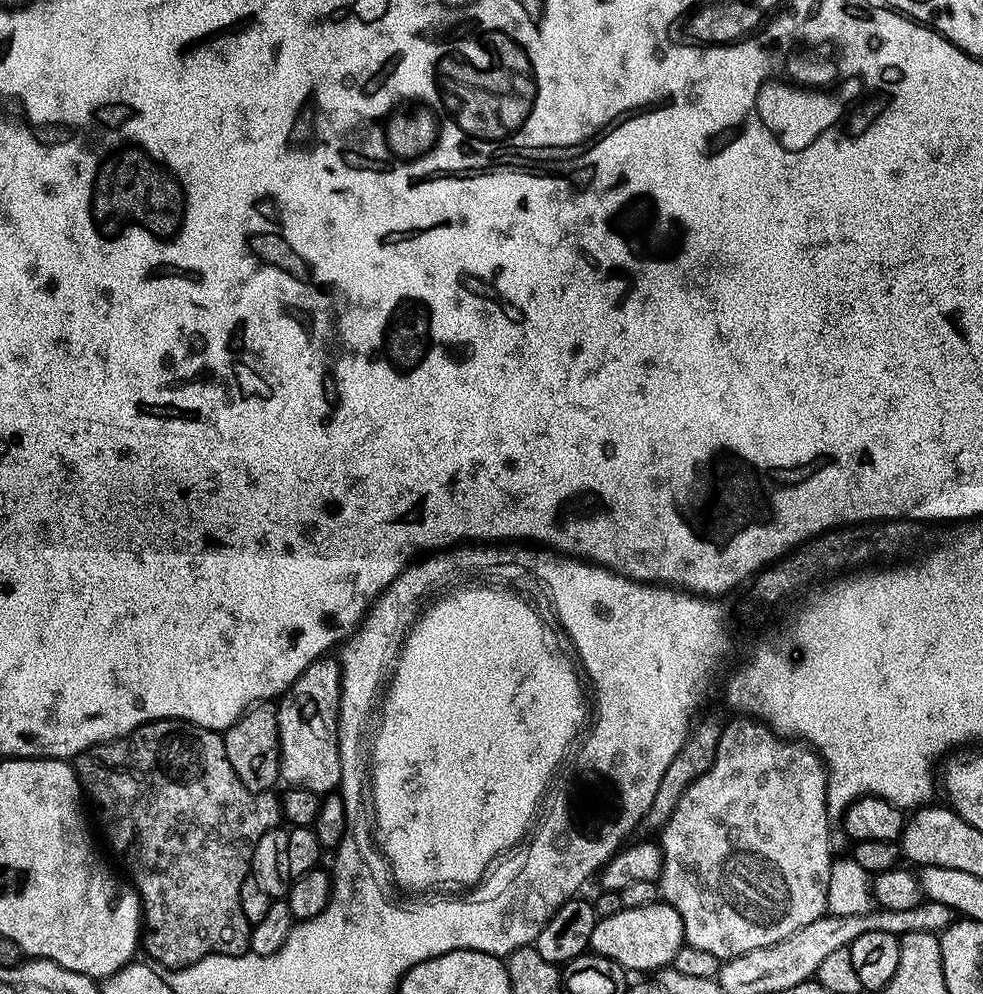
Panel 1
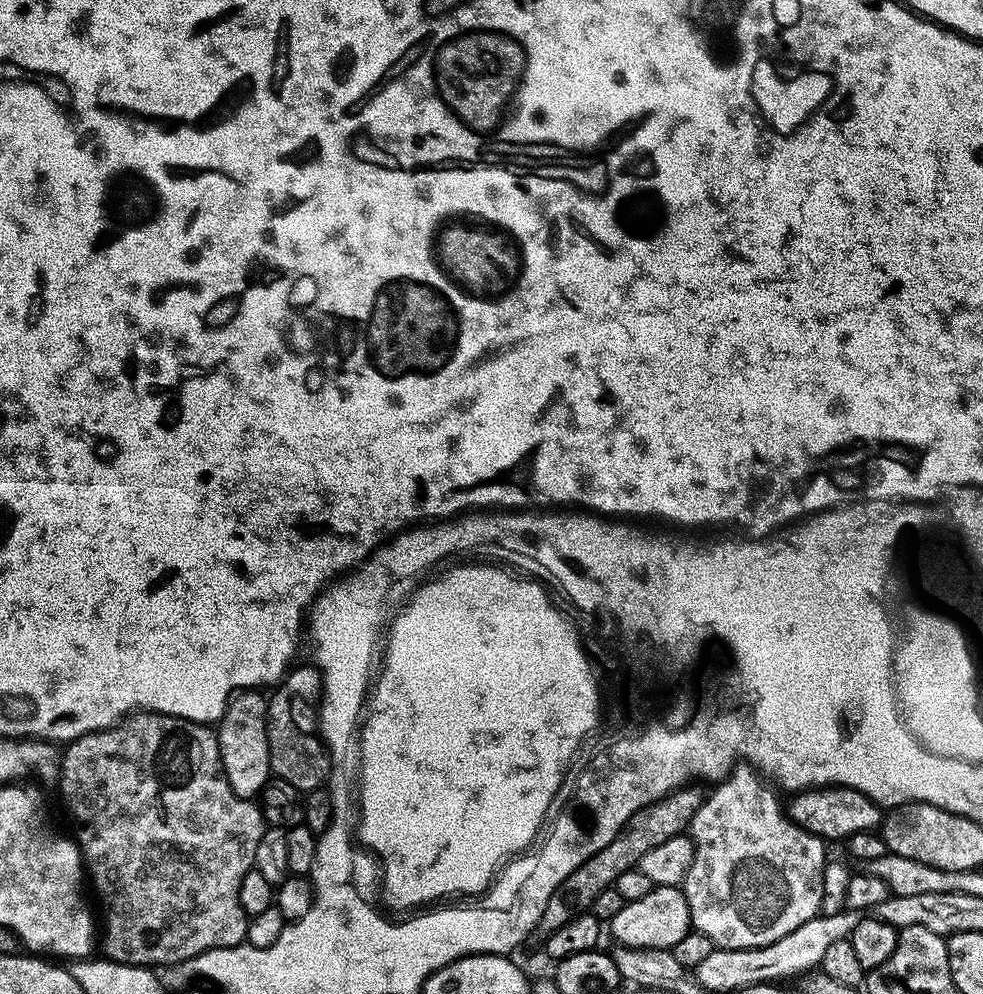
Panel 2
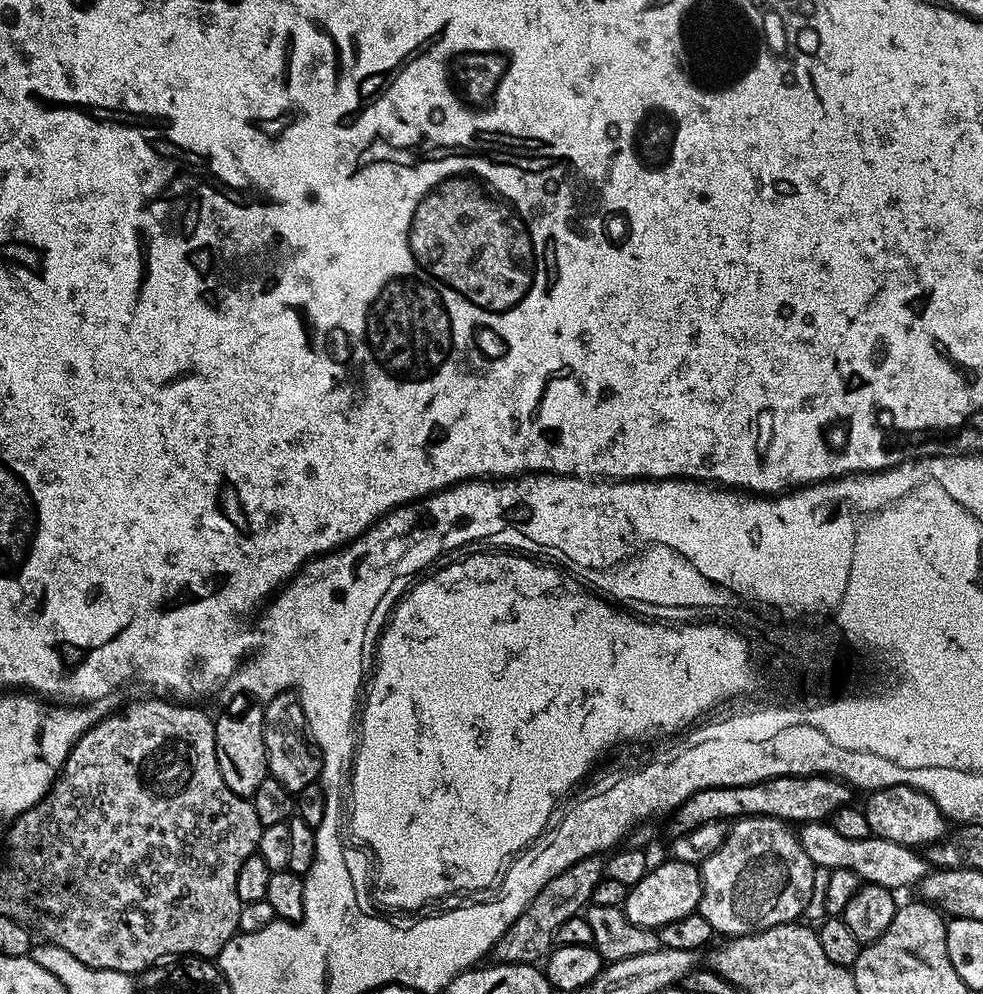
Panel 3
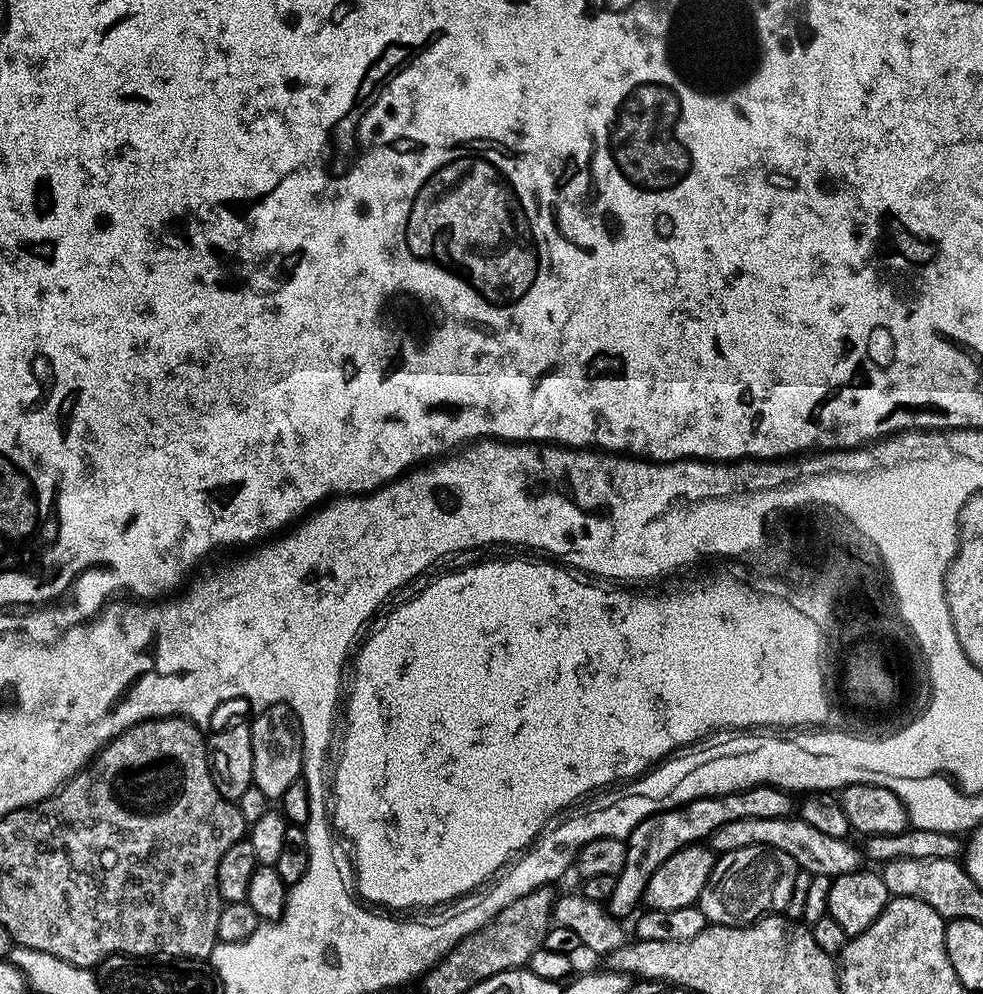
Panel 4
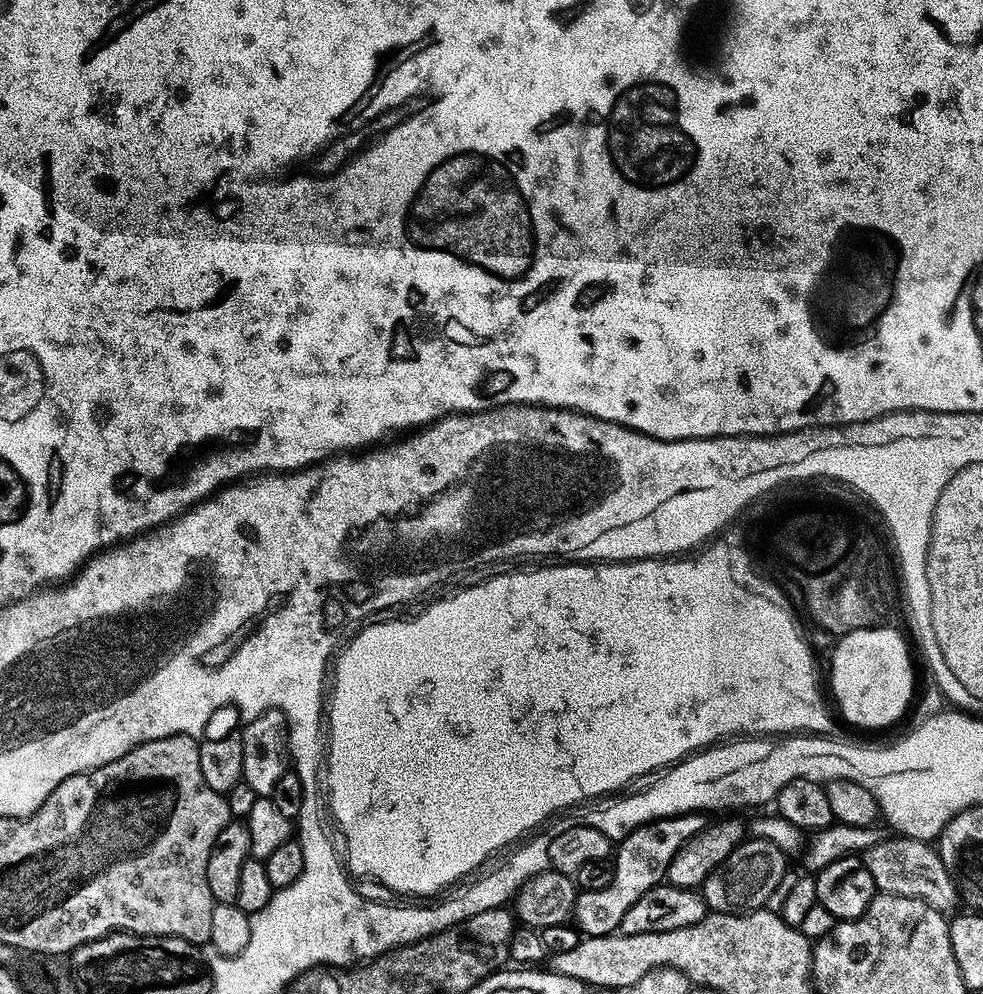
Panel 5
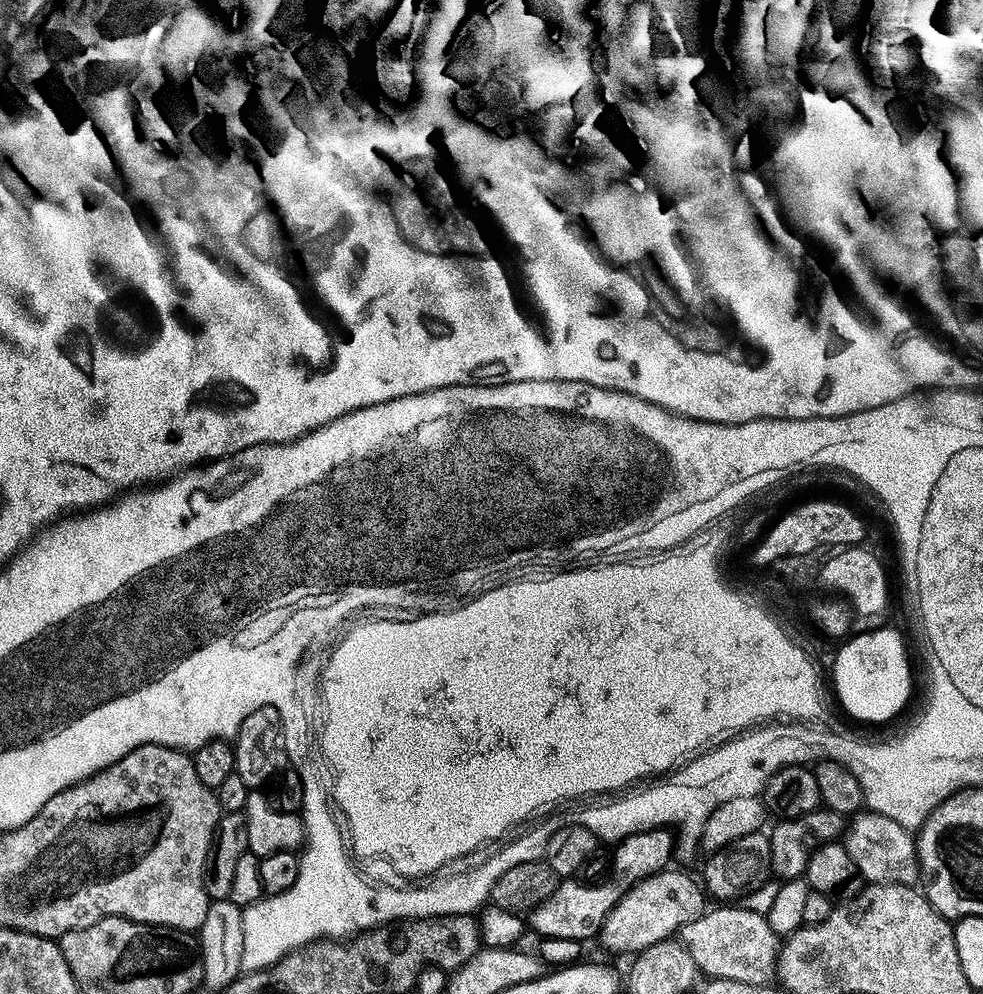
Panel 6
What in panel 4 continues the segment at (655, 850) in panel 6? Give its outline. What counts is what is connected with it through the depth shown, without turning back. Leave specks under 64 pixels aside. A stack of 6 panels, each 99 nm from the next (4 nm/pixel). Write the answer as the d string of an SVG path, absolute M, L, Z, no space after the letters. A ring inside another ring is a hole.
M762 784L745 792L735 792L726 796L703 796L701 800L692 800L674 808L665 808L645 818L640 827L632 833L626 844L624 868L615 877L616 885L610 899L611 915L617 918L631 917L644 899L644 891L663 863L676 851L689 844L707 841L726 822L738 822L738 818L782 818L791 817L794 812L794 800L785 789L772 788Z

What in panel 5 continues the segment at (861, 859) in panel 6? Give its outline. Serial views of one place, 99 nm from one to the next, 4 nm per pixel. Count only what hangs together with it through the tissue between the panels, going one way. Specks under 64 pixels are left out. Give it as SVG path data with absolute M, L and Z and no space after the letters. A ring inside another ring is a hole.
M893 838L878 842L862 856L866 870L870 870L870 878L874 878L880 892L898 894L906 898L924 900L934 910L945 914L951 913L952 907L958 904L956 883L946 870L939 851L920 840L899 840Z

